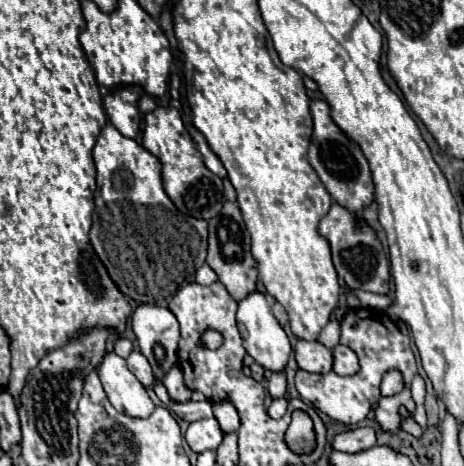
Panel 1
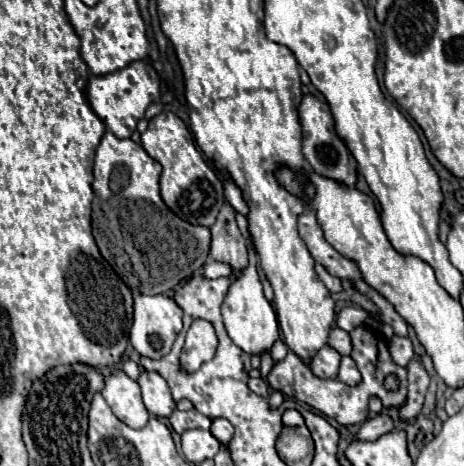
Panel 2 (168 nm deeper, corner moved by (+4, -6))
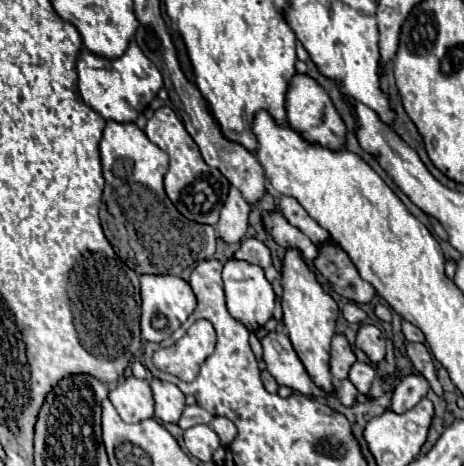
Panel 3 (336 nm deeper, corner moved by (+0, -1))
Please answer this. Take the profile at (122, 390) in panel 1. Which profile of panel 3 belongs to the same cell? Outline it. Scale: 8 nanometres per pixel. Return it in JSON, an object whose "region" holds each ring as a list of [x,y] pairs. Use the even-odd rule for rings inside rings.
{"region":[[[127,377],[109,391],[109,401],[125,423],[141,423],[153,417],[153,393],[145,379]]]}

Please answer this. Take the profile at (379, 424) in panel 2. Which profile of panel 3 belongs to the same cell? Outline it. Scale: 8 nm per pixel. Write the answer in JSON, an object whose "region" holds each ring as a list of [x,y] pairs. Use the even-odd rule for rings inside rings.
{"region":[[[419,373],[417,375],[407,375],[395,387],[389,409],[393,409],[395,413],[405,413],[407,409],[415,407],[421,401],[421,397],[427,395],[429,389],[431,389],[431,385],[423,375],[419,375]]]}

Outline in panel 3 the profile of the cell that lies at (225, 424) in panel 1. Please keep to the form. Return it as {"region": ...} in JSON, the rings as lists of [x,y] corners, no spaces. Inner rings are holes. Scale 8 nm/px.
{"region":[[[213,417],[213,421],[209,423],[209,427],[219,435],[221,447],[227,447],[235,439],[235,435],[237,435],[237,427],[227,417]]]}

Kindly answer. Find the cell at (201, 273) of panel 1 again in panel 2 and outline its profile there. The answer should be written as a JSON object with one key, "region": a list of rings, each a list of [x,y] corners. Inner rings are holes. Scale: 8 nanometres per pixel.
{"region":[[[207,260],[207,264],[203,266],[203,276],[207,276],[207,280],[217,280],[223,276],[231,276],[231,268],[227,264],[215,262],[215,260]]]}

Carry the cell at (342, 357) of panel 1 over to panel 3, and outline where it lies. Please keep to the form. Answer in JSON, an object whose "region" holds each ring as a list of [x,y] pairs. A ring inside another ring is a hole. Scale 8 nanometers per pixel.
{"region":[[[357,361],[357,363],[351,367],[351,371],[349,371],[349,381],[351,381],[351,383],[355,385],[355,389],[357,389],[359,393],[363,393],[363,395],[369,393],[373,379],[375,379],[375,369],[369,367],[367,363],[361,363],[361,361]]]}

